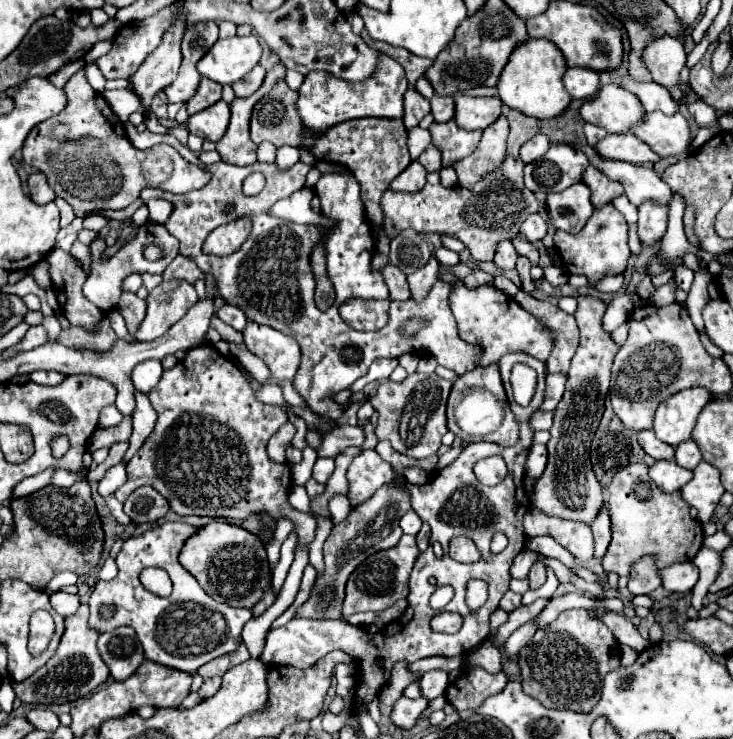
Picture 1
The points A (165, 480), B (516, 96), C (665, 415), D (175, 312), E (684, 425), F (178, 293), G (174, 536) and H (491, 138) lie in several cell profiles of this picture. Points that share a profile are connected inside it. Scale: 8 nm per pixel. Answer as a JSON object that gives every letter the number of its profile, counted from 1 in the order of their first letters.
{"A":1,"B":2,"C":3,"D":4,"E":3,"F":4,"G":5,"H":6}

